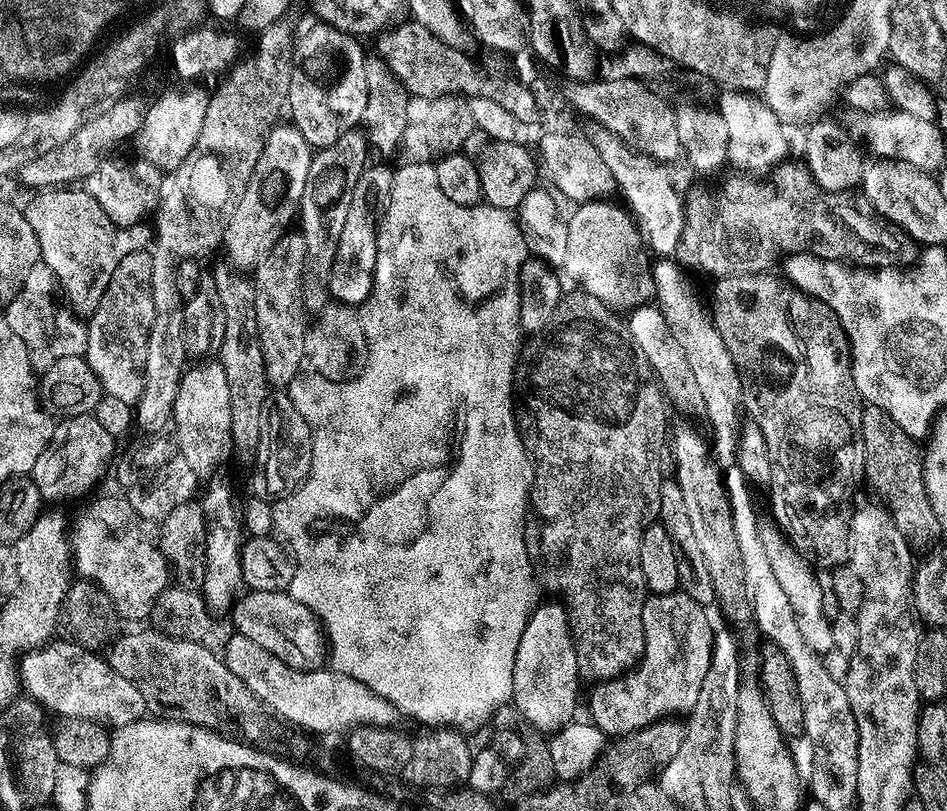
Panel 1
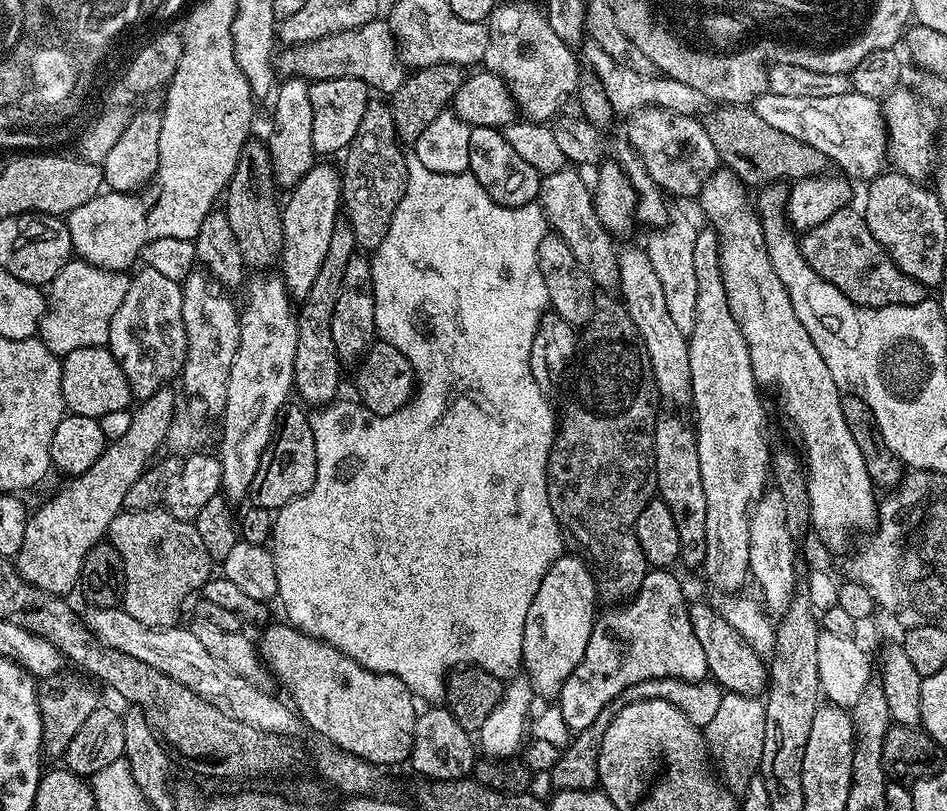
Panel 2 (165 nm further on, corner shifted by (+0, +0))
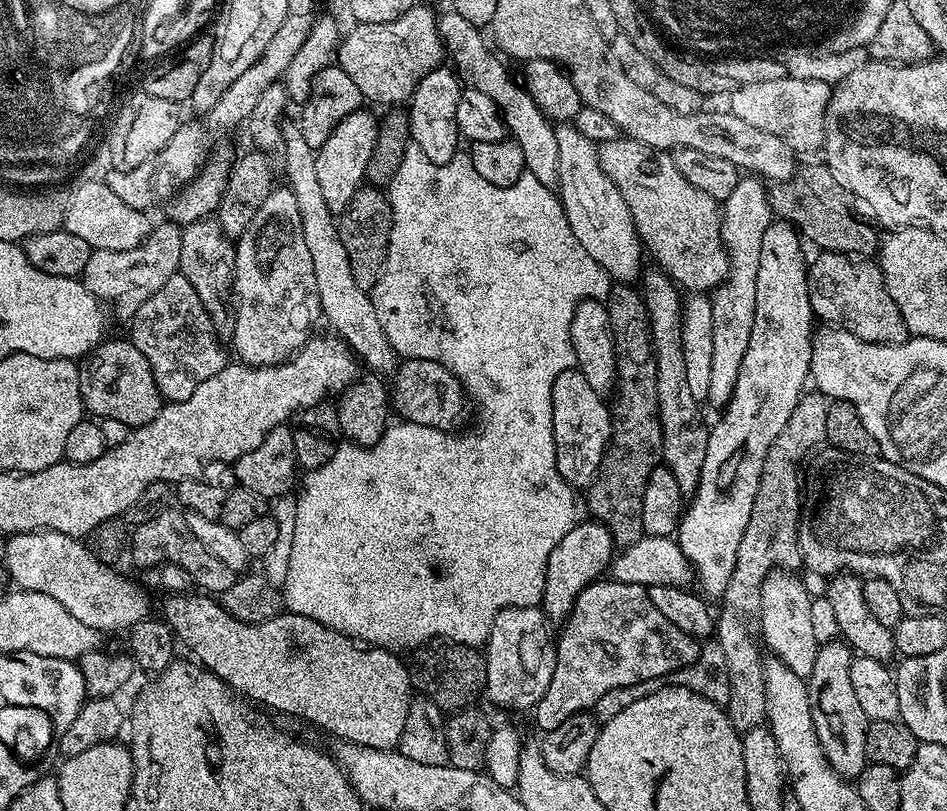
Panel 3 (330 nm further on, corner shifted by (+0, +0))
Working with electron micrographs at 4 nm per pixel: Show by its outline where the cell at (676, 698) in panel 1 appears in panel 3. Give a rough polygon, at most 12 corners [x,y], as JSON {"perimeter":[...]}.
{"perimeter":[[587,584],[554,640],[541,733],[667,677],[697,641],[645,585]]}

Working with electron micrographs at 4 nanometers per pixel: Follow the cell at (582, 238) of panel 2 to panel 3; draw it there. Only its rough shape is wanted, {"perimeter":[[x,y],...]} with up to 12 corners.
{"perimeter":[[462,14],[438,23],[451,63],[500,107],[527,175],[555,185],[558,140]]}

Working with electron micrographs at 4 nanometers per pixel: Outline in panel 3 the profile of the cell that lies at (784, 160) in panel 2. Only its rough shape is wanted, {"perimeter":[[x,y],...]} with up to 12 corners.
{"perimeter":[[823,163],[767,191],[809,245],[877,255],[881,233]]}

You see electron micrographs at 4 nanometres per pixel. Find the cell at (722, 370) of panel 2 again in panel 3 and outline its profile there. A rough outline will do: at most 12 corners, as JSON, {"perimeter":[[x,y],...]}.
{"perimeter":[[765,183],[721,207],[729,274],[715,289],[709,405],[733,396],[753,333]]}

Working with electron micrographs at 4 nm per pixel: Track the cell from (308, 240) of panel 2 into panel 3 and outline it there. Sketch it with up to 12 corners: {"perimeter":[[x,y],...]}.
{"perimeter":[[361,110],[315,149],[333,214],[365,183],[379,128]]}

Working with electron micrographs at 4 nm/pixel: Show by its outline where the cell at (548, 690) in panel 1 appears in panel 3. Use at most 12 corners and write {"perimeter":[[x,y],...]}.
{"perimeter":[[577,522],[550,550],[542,601],[567,620],[614,559],[610,530]]}

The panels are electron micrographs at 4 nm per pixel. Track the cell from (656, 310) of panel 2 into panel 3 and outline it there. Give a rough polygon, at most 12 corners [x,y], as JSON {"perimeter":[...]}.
{"perimeter":[[557,127],[558,197],[574,238],[613,281],[646,253],[597,145]]}

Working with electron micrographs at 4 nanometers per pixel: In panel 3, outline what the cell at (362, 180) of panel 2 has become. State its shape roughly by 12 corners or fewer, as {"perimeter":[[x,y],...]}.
{"perimeter":[[361,186],[339,213],[354,282],[364,292],[384,273],[392,207]]}

